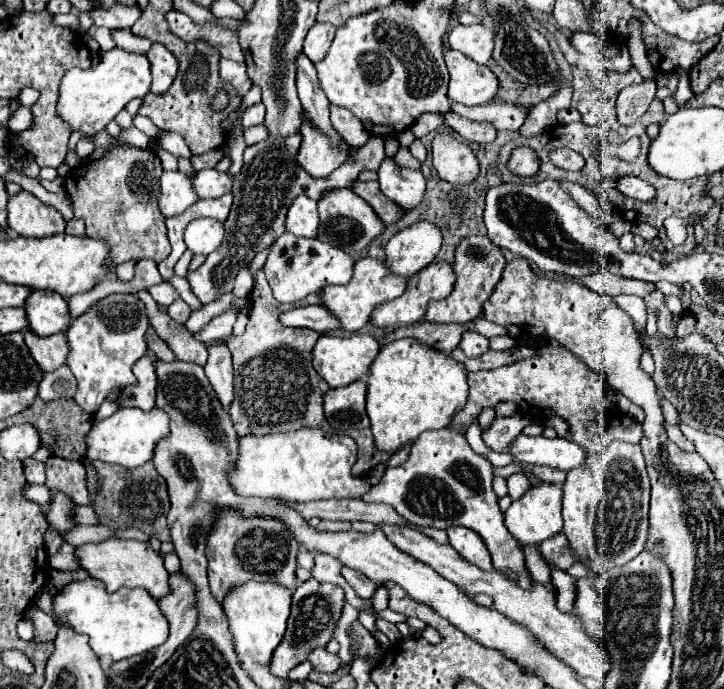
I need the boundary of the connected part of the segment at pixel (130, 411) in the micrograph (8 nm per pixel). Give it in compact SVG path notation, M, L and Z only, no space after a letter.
M122 407L104 421L94 421L86 437L86 457L92 461L106 461L124 467L140 467L152 459L156 443L168 437L168 415L154 407L152 411L140 411L138 407Z

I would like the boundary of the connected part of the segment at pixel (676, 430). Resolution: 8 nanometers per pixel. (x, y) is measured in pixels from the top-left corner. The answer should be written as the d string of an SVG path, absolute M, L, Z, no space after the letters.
M666 423L666 433L668 433L668 437L670 437L670 439L680 447L680 449L684 449L684 451L694 451L694 443L688 441L688 439L682 435L680 427Z

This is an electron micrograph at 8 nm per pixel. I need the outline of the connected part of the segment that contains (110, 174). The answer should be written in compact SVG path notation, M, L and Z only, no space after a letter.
M114 147L102 159L84 163L70 173L70 193L74 219L84 219L86 235L104 239L112 247L112 265L124 261L154 259L160 263L170 255L164 215L160 215L160 159L150 149Z

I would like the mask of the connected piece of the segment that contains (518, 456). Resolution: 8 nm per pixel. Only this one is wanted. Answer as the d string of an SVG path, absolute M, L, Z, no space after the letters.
M520 435L512 447L514 461L532 463L532 465L548 465L560 471L572 471L586 463L586 451L568 439L546 439L546 437L528 437Z

